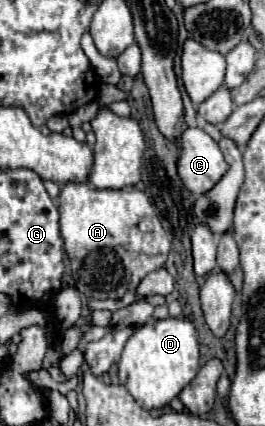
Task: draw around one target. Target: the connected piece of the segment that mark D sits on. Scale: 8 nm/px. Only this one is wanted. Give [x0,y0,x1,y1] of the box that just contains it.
[119,317,197,409]

